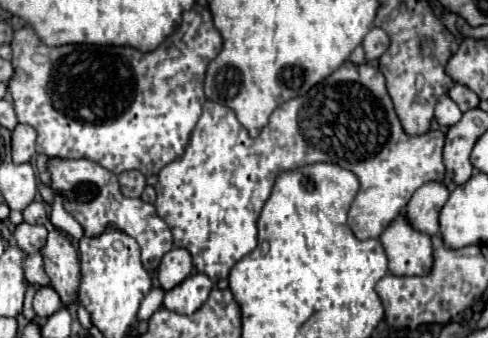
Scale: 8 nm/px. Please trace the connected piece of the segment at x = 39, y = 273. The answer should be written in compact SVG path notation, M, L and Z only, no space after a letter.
M30 253L24 261L24 275L26 275L26 281L32 283L32 285L48 285L50 279L44 271L44 265L42 265L42 255L40 253Z

